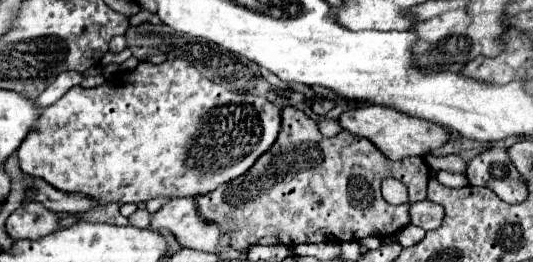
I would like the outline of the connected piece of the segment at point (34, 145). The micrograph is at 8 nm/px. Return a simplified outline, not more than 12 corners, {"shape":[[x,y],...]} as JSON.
{"shape":[[180,59],[76,85],[20,169],[106,203],[206,195],[280,107]]}

